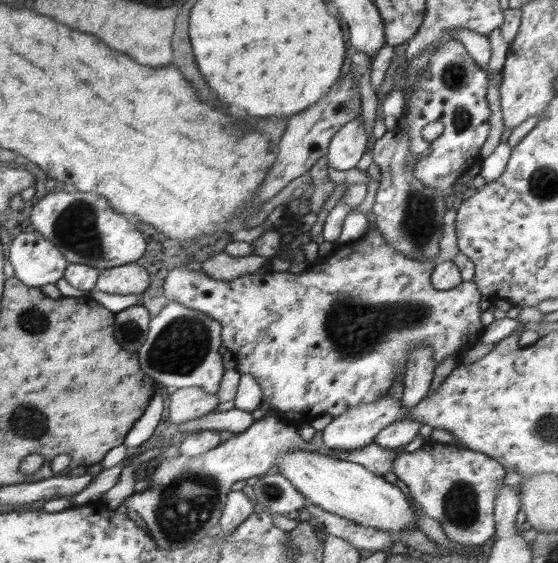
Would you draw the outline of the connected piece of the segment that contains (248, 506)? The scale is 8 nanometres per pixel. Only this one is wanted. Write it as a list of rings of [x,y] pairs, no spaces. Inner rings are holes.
[[[231,490],[228,493],[221,519],[217,525],[218,530],[216,531],[220,532],[221,535],[229,535],[231,531],[235,531],[254,511],[253,502],[242,490]]]

